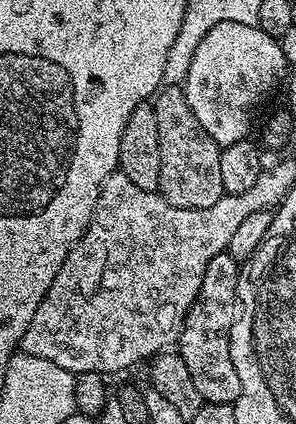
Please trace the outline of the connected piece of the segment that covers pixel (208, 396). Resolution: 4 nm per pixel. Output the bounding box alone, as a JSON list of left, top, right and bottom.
[176,253,240,403]

